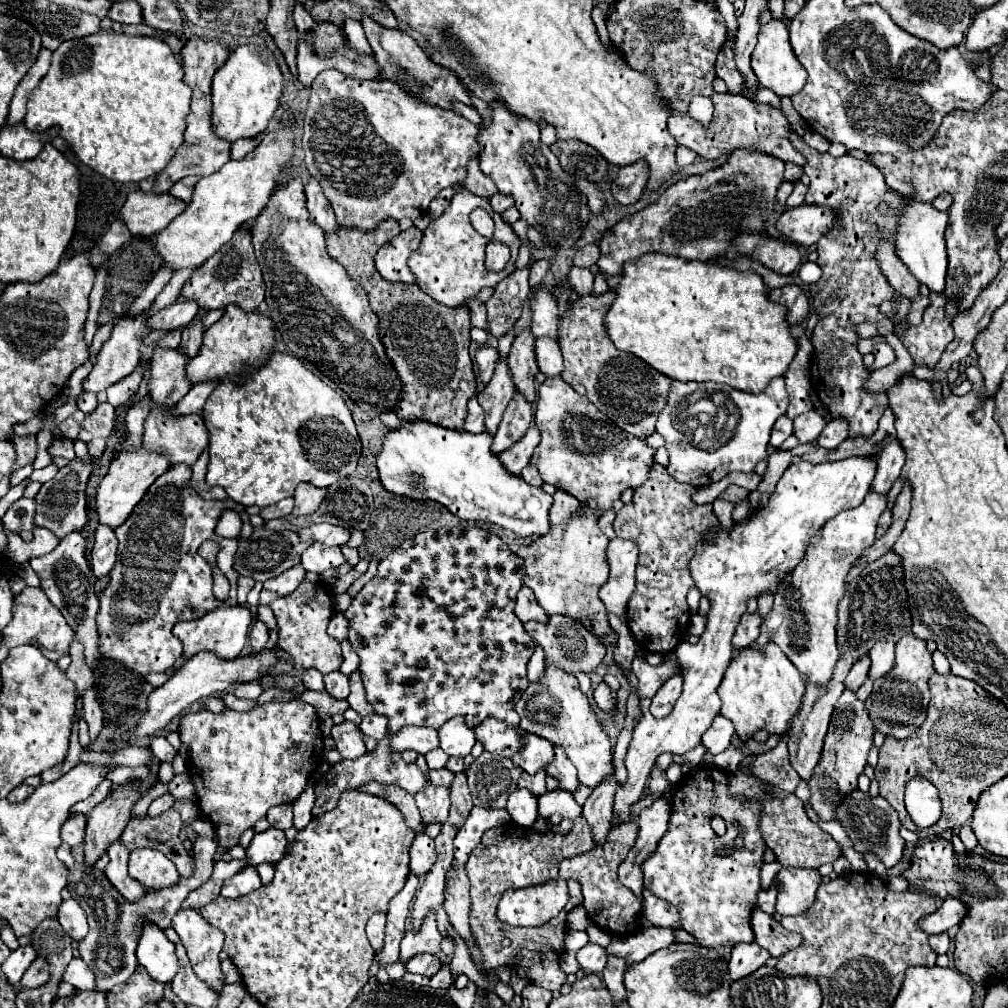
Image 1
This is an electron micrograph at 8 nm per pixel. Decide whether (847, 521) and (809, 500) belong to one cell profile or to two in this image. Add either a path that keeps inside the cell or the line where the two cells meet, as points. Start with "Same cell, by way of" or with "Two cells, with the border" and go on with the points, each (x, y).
Two cells, with the border (786, 578), (801, 563), (809, 541), (819, 533), (823, 525), (839, 513), (858, 507), (870, 492)

